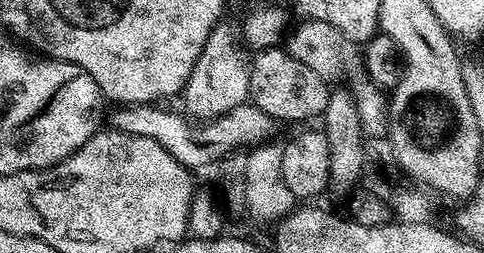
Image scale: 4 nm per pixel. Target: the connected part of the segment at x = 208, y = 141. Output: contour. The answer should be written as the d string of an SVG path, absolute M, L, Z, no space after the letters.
M135 102L117 104L109 114L108 125L114 130L131 136L147 136L147 140L155 140L179 164L189 167L190 171L198 172L204 166L212 167L221 158L225 158L240 148L252 148L264 143L271 126L271 120L259 107L246 104L239 108L231 108L231 112L218 114L208 120L194 120L184 113L176 114L173 110L164 110L164 105Z

